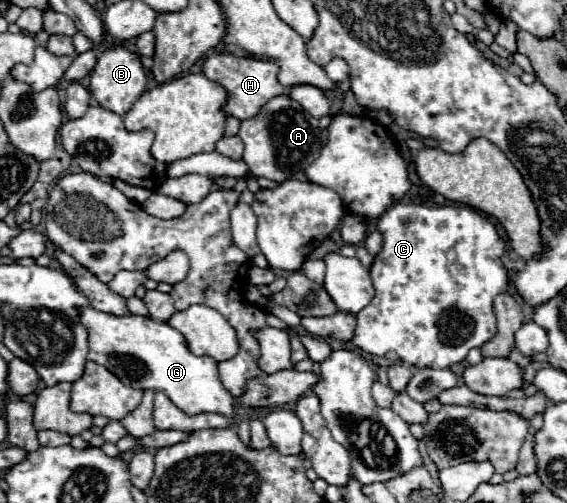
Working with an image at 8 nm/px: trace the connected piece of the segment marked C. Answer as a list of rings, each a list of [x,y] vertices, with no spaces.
[[[397,203],[377,219],[377,229],[383,235],[383,247],[371,265],[375,297],[357,315],[353,337],[361,351],[371,355],[395,351],[401,361],[415,367],[447,369],[461,363],[473,347],[483,347],[497,335],[493,299],[509,291],[509,269],[503,265],[509,247],[485,213],[465,205],[425,207]]]

